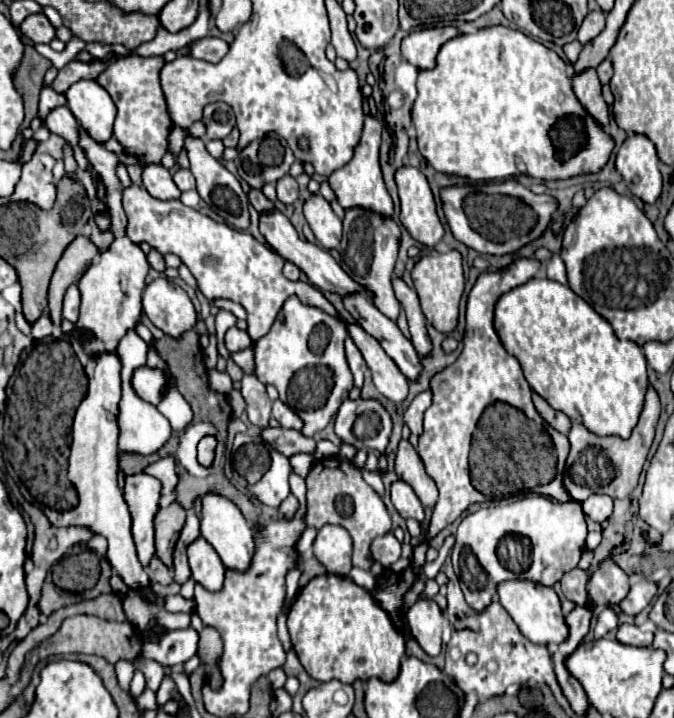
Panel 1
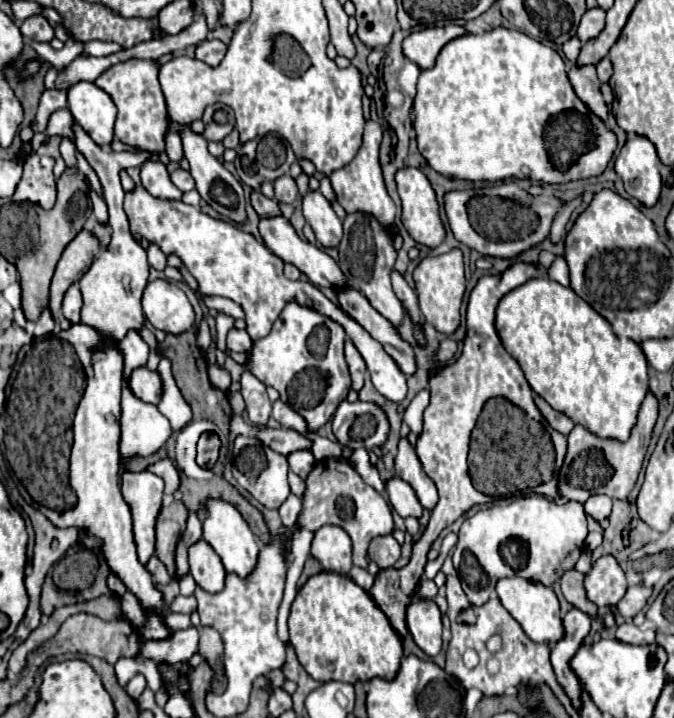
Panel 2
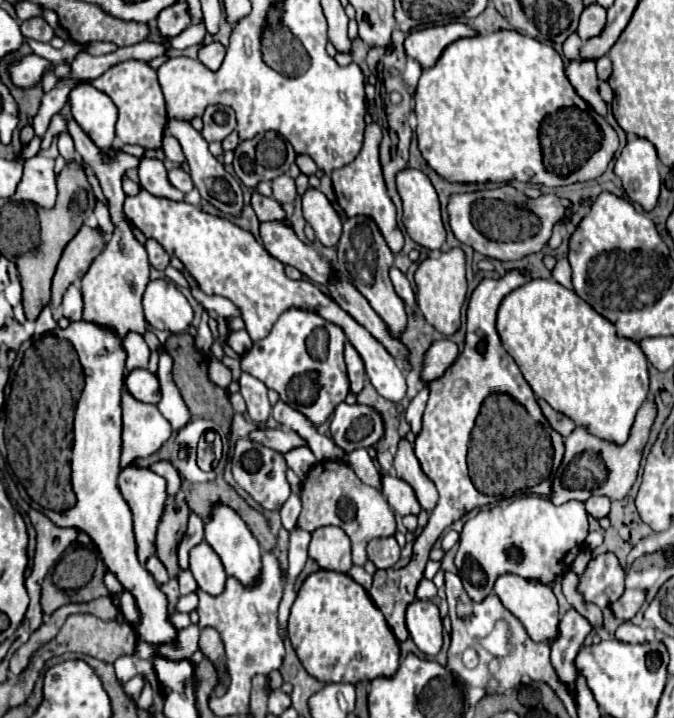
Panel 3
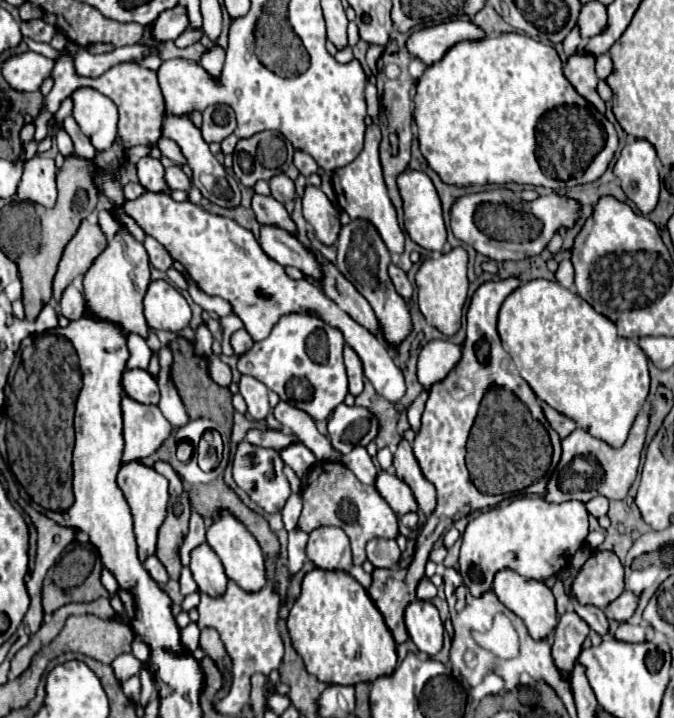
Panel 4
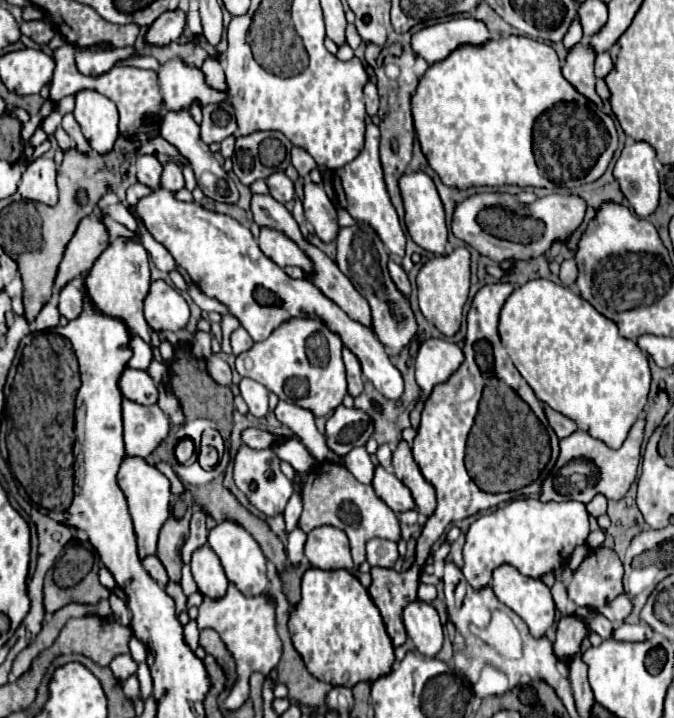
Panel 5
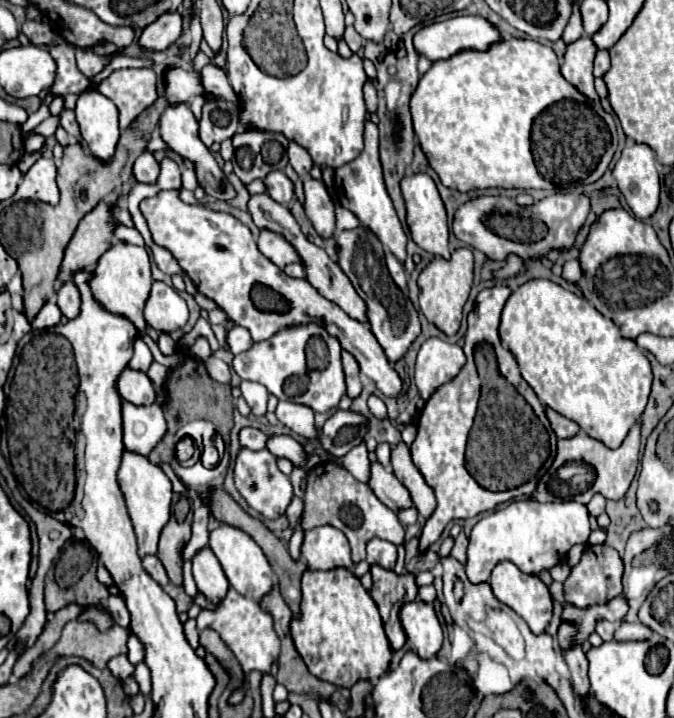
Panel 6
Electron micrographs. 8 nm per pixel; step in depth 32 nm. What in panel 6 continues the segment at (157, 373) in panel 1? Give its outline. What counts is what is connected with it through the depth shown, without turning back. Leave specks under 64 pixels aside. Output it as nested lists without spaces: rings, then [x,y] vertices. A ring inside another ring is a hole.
[[[124,368],[116,380],[116,390],[122,400],[130,404],[152,404],[154,402],[154,388],[146,372],[138,372],[132,368]]]

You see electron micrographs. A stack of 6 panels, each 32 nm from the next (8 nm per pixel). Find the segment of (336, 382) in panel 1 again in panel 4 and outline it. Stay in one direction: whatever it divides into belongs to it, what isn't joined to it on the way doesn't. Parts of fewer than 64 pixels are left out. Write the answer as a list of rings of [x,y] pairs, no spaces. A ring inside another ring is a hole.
[[[288,314],[274,326],[266,340],[256,342],[238,358],[238,372],[260,380],[274,390],[280,400],[288,400],[296,408],[308,412],[314,420],[322,420],[328,418],[348,394],[342,348],[342,334],[324,320],[310,314]]]

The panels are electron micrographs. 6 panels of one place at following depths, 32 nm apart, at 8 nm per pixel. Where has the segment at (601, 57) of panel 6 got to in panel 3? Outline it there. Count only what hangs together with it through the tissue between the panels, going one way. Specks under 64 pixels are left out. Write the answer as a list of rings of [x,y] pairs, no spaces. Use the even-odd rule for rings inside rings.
[[[602,56],[600,60],[596,60],[596,70],[598,70],[598,78],[600,80],[608,80],[608,76],[612,74],[612,62],[608,56]]]

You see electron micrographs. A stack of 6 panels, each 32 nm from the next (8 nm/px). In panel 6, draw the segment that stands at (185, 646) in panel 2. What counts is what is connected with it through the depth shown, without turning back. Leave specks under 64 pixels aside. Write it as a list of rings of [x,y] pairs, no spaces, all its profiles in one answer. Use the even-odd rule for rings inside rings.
[[[189,618],[184,623],[184,633],[192,648],[198,648],[198,630],[196,630],[196,620]]]

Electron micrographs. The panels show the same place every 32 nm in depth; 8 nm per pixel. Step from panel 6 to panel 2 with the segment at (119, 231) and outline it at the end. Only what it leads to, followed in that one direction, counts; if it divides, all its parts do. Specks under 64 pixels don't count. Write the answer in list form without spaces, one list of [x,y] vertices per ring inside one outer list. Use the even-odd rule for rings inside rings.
[[[86,176],[85,178],[86,184],[88,184],[88,188],[90,188],[90,194],[88,194],[88,196],[90,196],[90,199],[92,201],[93,211],[95,211],[94,215],[100,224],[108,225],[109,215],[107,205],[104,202],[104,199],[93,191],[88,178]]]

